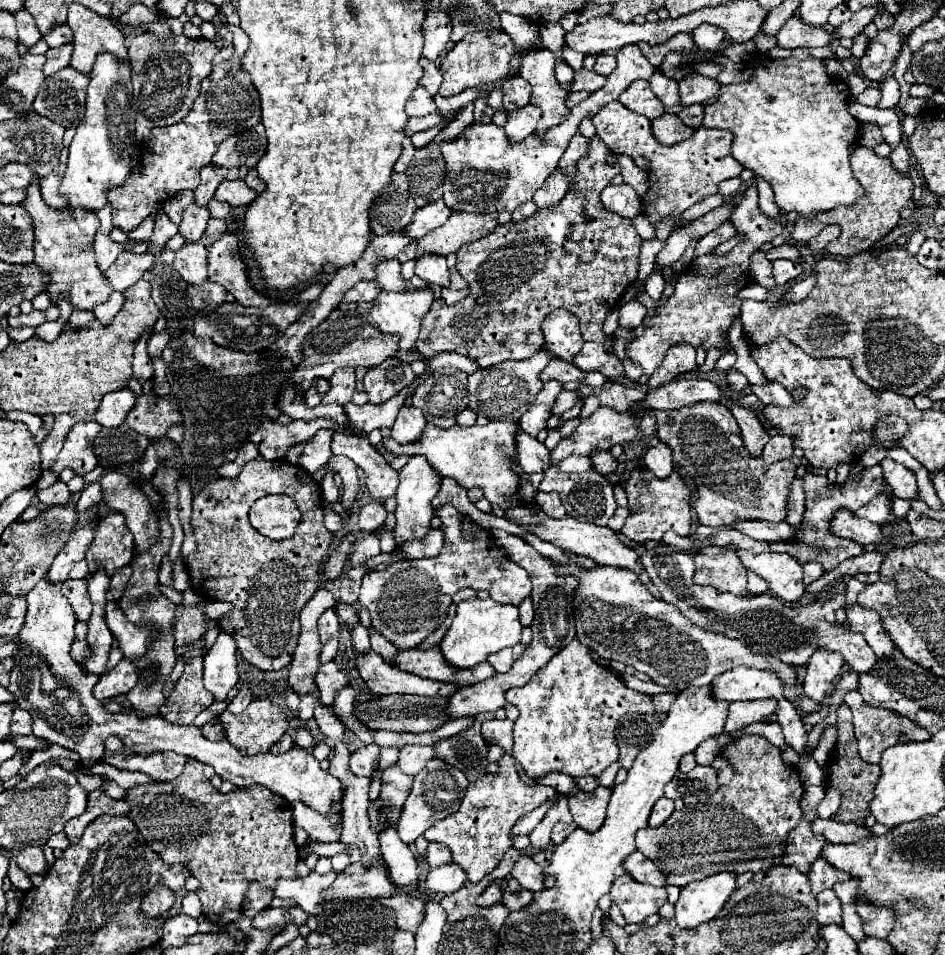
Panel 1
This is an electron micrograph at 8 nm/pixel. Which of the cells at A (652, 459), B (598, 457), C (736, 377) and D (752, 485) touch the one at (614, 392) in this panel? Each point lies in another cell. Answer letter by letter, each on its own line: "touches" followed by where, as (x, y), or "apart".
A: apart
B: apart
C: apart
D: touches (634, 402)

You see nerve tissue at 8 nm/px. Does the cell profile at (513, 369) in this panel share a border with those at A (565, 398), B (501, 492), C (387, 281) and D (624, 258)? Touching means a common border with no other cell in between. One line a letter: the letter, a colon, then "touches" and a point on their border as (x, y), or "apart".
A: apart
B: touches (503, 421)
C: apart
D: touches (511, 359)

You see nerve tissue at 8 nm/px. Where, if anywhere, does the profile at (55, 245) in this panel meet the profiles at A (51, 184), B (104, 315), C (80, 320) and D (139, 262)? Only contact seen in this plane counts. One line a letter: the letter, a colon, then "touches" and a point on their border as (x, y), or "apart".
A: touches (46, 202)
B: touches (103, 302)
C: touches (82, 310)
D: touches (108, 282)

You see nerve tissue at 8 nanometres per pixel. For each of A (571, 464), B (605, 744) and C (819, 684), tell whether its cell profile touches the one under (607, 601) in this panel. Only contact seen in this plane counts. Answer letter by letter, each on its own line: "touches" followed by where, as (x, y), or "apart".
A: apart
B: touches (582, 643)
C: touches (807, 697)

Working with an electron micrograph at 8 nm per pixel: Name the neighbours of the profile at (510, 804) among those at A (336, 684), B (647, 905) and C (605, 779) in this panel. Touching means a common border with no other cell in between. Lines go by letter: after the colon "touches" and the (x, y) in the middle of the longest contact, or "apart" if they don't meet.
A: apart
B: apart
C: apart

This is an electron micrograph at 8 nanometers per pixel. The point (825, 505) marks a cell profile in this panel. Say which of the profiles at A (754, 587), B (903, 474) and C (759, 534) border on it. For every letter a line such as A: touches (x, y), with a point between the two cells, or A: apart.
A: apart
B: touches (882, 471)
C: touches (785, 541)

